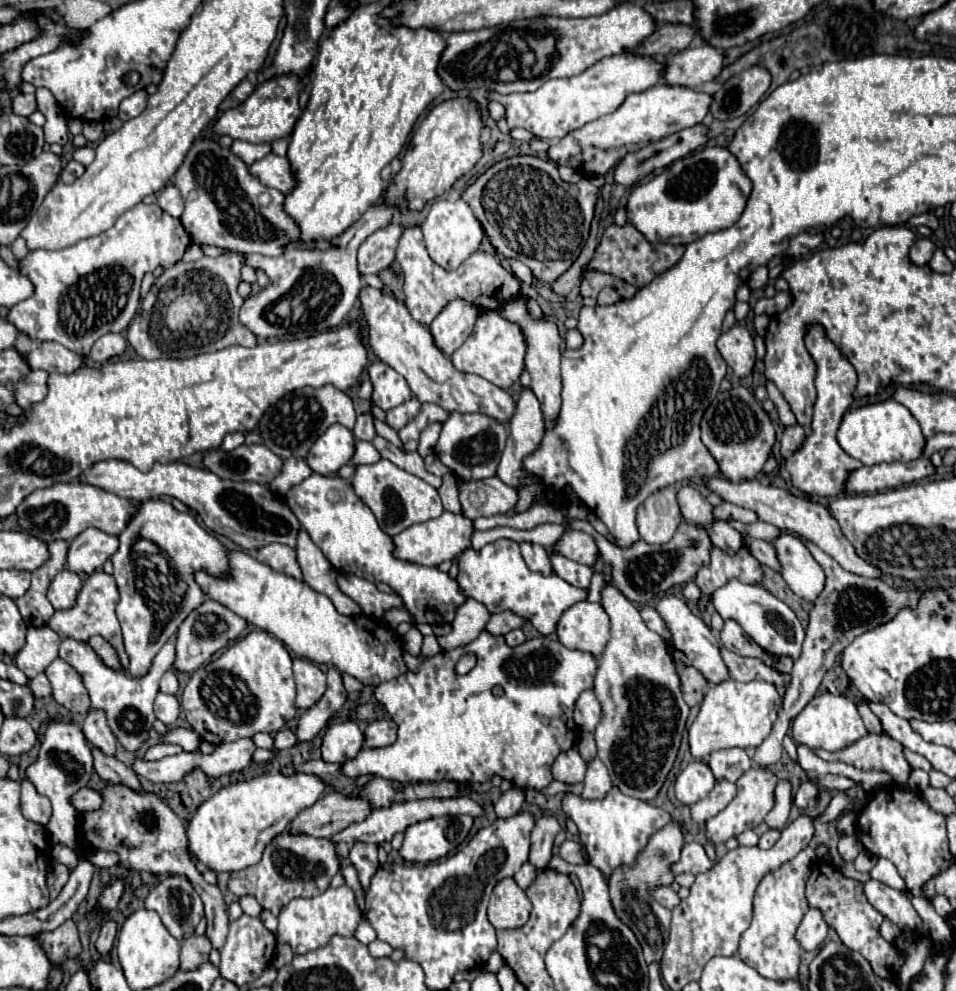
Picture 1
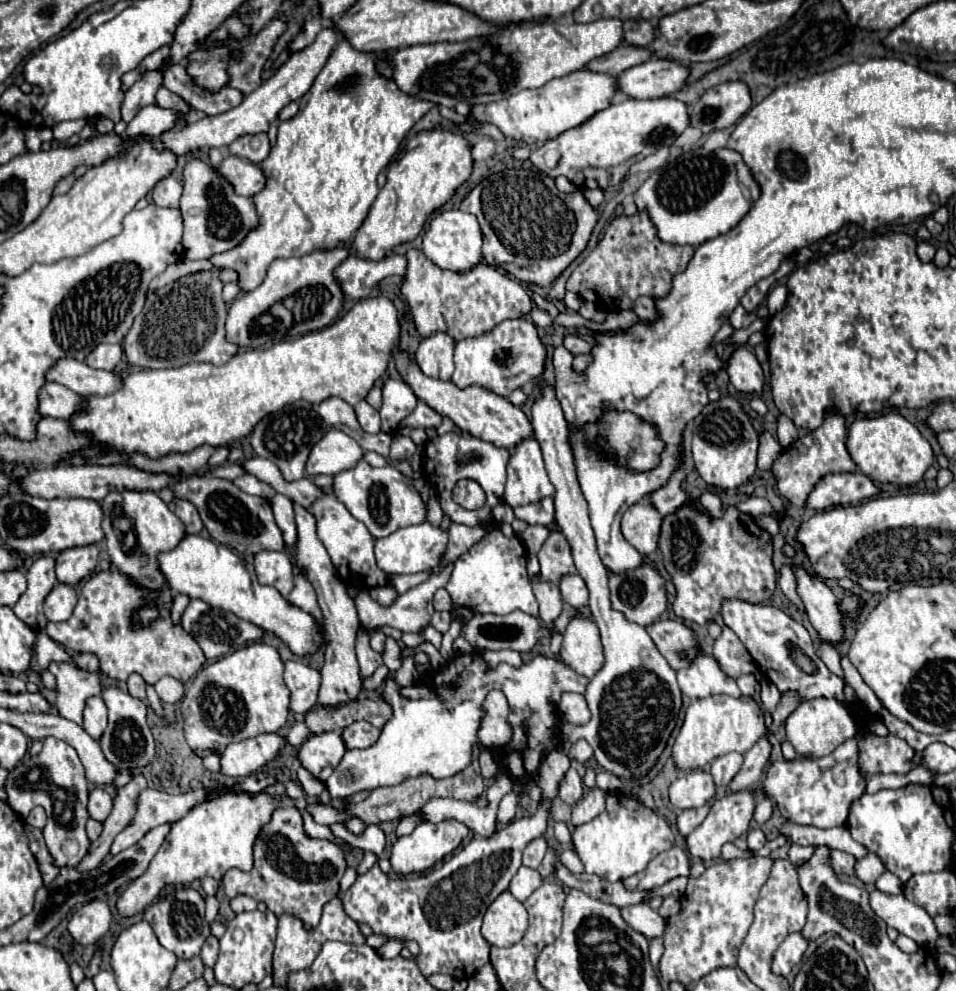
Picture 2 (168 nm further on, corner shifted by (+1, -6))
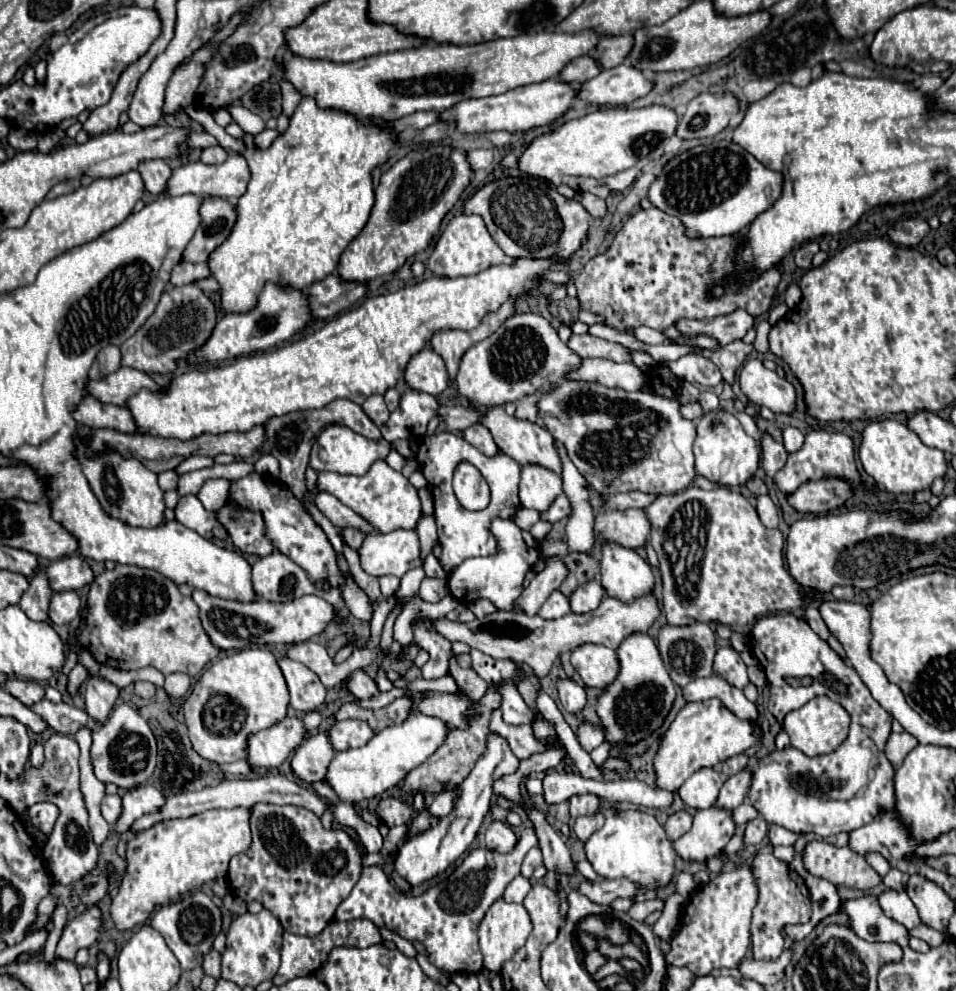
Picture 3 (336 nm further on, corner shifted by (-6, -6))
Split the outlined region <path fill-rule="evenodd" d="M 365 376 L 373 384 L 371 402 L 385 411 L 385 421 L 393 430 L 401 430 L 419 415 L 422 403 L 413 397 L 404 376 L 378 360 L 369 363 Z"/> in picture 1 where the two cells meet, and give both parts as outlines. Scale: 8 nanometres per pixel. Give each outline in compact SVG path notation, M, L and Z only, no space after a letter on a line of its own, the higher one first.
M380 360L367 365L365 376L373 384L371 402L384 411L404 404L413 397L404 376Z
M412 397L408 402L399 404L390 410L385 411L385 421L393 430L401 430L410 420L419 415L422 403L417 398Z

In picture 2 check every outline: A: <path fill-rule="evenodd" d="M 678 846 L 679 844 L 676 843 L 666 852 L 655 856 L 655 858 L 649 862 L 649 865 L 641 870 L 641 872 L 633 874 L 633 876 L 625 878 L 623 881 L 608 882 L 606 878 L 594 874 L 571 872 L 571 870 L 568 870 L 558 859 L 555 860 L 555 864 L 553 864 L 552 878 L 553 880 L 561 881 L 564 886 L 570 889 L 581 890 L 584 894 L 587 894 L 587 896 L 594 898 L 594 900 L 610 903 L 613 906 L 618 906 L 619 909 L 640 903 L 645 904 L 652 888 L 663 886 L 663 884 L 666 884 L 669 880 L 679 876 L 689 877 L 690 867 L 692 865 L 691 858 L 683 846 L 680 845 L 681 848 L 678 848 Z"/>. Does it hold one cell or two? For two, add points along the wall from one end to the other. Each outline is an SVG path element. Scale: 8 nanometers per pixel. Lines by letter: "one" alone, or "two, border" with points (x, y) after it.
A: two, border (622, 881), (622, 884), (627, 889), (638, 889), (648, 892)

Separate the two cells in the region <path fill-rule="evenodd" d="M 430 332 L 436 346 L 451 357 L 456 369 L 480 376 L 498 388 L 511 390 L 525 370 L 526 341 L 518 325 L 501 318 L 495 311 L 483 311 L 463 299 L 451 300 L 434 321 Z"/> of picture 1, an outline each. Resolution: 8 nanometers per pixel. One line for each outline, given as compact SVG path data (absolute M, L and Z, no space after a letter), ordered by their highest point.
M463 299L451 300L429 325L436 346L451 357L470 337L482 313L483 309L473 302Z
M483 311L472 334L451 355L452 364L464 373L480 376L498 388L511 390L525 370L526 341L518 325L501 318L495 311Z

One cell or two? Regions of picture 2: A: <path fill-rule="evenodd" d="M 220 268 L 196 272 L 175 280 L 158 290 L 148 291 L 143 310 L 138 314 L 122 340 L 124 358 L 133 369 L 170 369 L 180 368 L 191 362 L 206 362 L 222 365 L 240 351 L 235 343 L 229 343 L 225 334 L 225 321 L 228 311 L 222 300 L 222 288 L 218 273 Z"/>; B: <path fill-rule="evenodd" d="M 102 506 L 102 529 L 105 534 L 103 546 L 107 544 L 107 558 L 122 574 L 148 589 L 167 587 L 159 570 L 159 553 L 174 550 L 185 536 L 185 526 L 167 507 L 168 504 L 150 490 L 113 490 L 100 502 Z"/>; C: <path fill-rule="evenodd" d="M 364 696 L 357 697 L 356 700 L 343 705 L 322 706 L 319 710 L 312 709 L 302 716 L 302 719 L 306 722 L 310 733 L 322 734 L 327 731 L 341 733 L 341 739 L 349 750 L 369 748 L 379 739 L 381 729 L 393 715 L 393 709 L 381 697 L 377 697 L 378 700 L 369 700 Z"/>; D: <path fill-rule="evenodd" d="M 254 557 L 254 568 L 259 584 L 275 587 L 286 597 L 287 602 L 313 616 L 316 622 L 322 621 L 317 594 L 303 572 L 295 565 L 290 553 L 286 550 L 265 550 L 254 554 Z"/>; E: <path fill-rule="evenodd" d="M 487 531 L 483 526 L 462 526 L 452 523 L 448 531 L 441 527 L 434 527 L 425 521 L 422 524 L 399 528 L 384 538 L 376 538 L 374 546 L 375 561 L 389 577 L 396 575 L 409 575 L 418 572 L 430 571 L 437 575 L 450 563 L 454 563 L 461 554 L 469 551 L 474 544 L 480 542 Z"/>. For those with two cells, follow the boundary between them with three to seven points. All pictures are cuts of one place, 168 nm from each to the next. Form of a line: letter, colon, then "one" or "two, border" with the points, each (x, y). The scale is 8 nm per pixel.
A: one
B: one
C: two, border (380, 729), (368, 721), (357, 720), (347, 725), (341, 733)
D: two, border (293, 558), (291, 560), (293, 565), (293, 587), (286, 597)
E: two, border (448, 531), (446, 545), (441, 557), (438, 563), (429, 570)

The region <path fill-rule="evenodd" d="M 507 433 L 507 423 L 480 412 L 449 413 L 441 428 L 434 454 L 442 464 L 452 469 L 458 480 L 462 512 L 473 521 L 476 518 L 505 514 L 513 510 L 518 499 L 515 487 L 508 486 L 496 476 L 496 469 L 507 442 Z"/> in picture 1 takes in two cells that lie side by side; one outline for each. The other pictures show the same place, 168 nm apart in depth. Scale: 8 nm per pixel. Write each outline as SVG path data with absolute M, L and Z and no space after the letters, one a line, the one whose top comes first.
M452 412L443 423L434 454L442 464L452 469L458 481L488 479L496 475L507 442L507 433L507 423L500 422L497 418L480 412L469 414Z
M496 475L488 479L458 481L459 502L464 516L472 519L505 514L513 510L518 499L515 487L508 486Z

